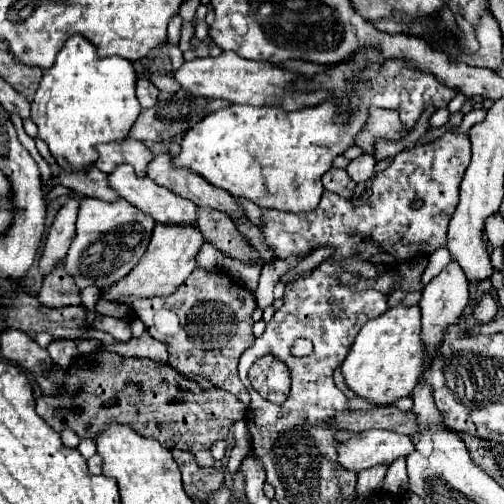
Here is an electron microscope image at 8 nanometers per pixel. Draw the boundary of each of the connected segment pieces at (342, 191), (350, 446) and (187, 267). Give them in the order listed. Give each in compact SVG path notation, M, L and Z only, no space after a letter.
M332 167L330 171L326 171L322 177L322 183L324 183L324 189L330 189L332 193L338 193L348 199L354 195L354 189L356 189L356 183L350 179L346 169L338 169L338 167Z
M370 429L340 443L338 461L346 469L364 471L374 465L392 465L398 457L406 457L412 451L412 437L388 429Z
M156 223L152 241L146 249L146 255L138 261L138 267L130 271L119 283L111 285L103 292L104 299L120 302L124 296L136 295L136 297L156 297L156 295L172 295L194 271L196 267L196 255L200 253L200 247L206 243L202 231L196 225L184 223L184 225L164 225Z

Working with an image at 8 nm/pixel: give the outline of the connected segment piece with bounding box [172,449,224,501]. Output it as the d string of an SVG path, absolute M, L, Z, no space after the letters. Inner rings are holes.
M172 449L172 457L174 457L174 461L178 463L178 467L180 467L180 471L182 471L184 491L186 491L190 497L198 497L198 499L206 501L208 493L214 491L216 487L220 487L220 485L224 483L224 471L198 467L192 453Z

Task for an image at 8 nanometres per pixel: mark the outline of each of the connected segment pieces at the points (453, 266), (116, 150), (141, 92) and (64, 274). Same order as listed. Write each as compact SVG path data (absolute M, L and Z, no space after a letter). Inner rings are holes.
M452 259L422 291L422 299L420 299L420 309L422 309L422 339L426 345L426 361L432 353L432 349L436 347L438 339L442 339L442 329L446 325L458 323L458 317L462 313L462 309L468 303L468 281L462 273L462 269L458 267L458 261Z
M124 139L124 143L106 143L98 145L98 161L94 167L98 167L104 173L110 173L118 163L130 163L138 175L146 175L146 165L152 159L152 151L142 141Z
M142 77L140 83L142 83L142 87L136 87L136 97L138 97L140 105L142 107L154 107L158 103L158 93L160 91L146 77Z
M64 261L58 263L42 281L38 301L46 307L66 307L80 305L80 287L74 277L66 271Z

